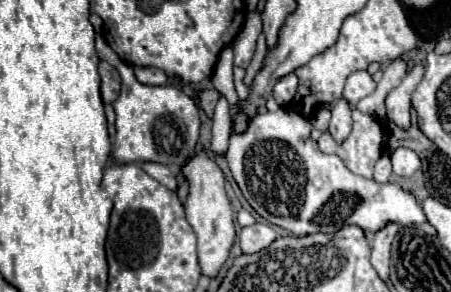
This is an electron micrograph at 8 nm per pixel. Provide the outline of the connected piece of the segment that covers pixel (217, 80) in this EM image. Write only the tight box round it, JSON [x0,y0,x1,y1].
[213,46,237,104]

